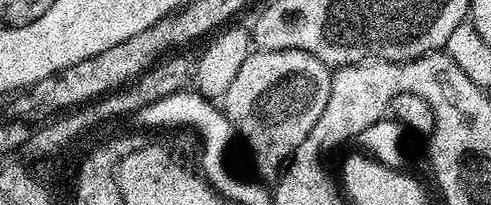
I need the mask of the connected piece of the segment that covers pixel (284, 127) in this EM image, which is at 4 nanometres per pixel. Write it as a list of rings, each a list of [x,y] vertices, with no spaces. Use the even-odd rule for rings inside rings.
[[[303,50],[250,51],[249,57],[243,62],[239,74],[225,94],[223,111],[233,125],[234,133],[240,139],[241,136],[245,139],[245,144],[249,147],[249,152],[263,175],[276,177],[282,165],[292,157],[299,142],[303,142],[303,138],[311,134],[311,126],[319,122],[319,114],[323,114],[323,106],[327,106],[332,77],[330,65],[324,64],[319,58]]]

